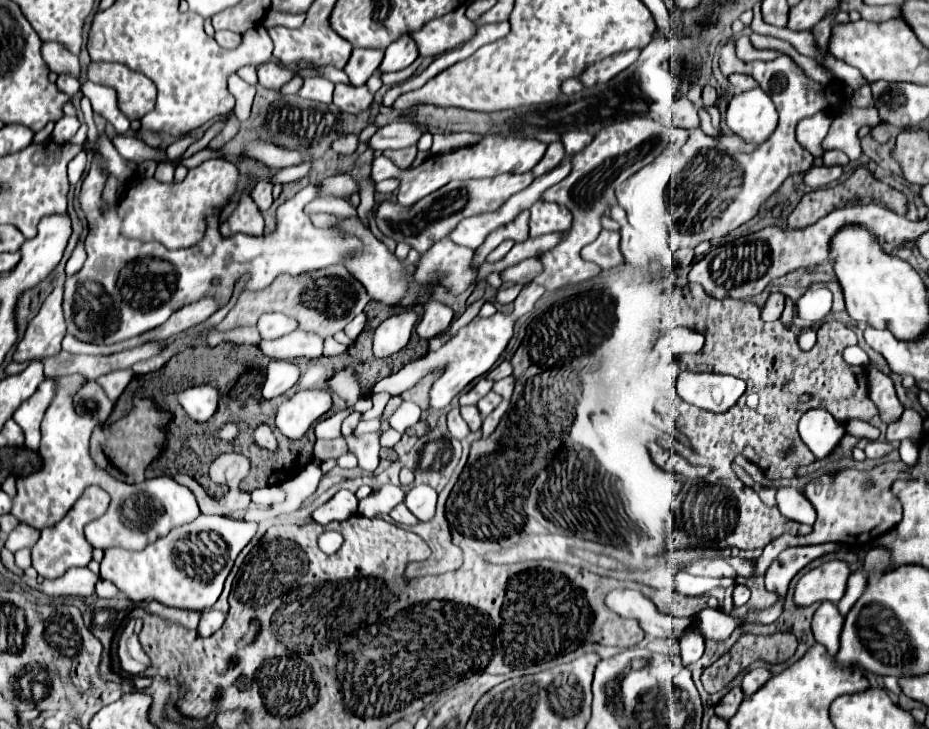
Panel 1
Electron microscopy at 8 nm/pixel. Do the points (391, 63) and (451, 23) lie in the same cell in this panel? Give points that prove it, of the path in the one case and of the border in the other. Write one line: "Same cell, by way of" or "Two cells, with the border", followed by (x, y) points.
Two cells, with the border (408, 34), (408, 36), (411, 39), (413, 39), (414, 44), (416, 44), (417, 46), (418, 56)

